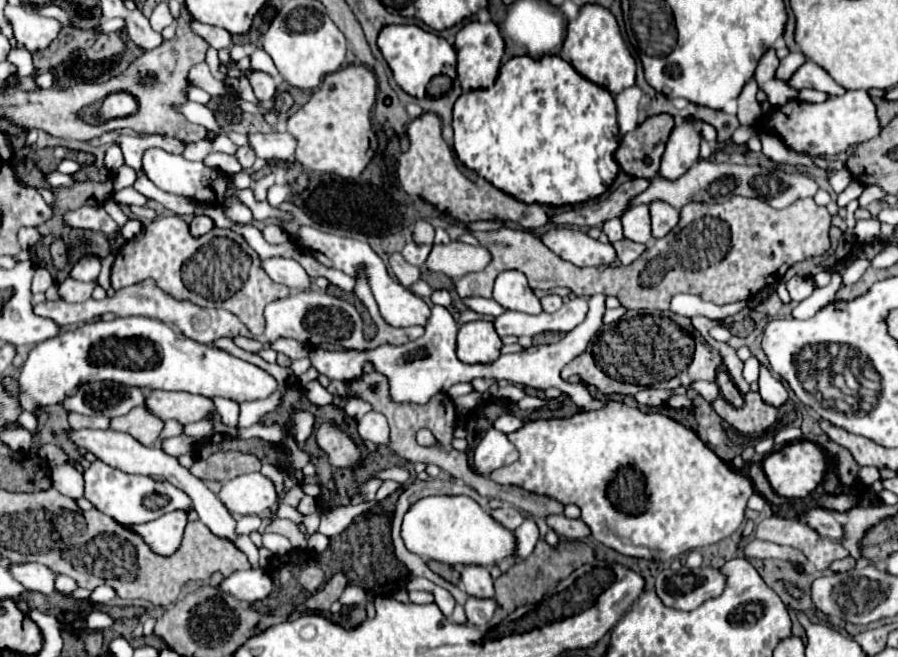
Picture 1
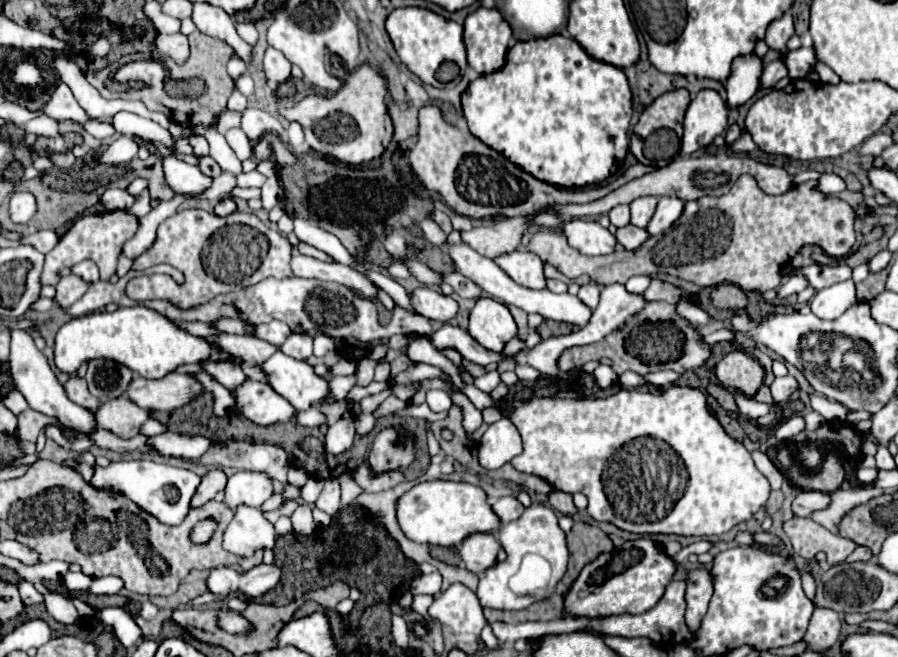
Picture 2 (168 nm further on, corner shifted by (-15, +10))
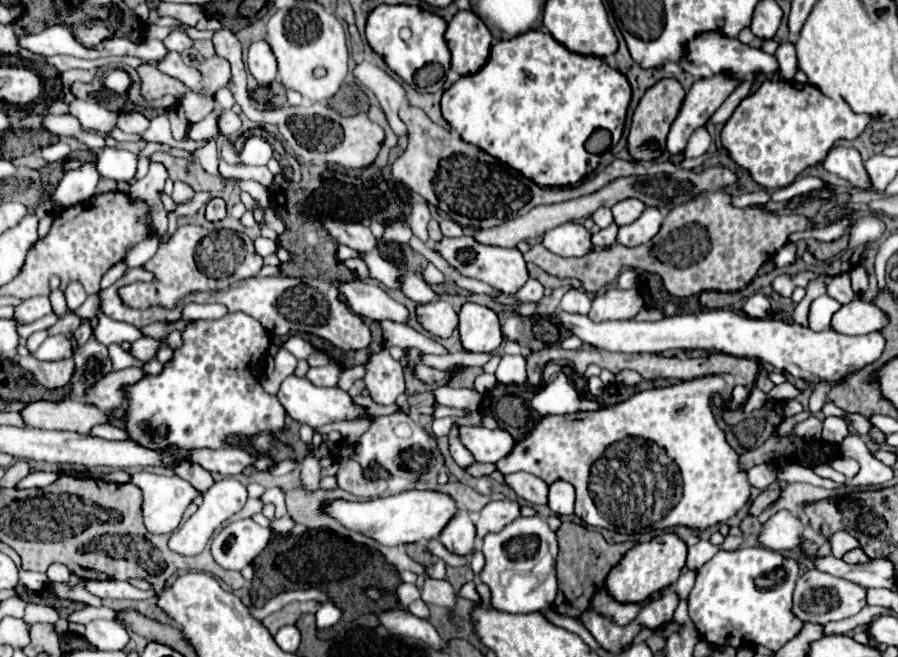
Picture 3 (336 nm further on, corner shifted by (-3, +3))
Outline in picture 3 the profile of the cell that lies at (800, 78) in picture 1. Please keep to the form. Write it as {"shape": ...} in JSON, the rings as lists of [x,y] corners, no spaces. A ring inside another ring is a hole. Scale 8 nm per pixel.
{"shape":[[[704,32],[704,36],[696,36],[696,40],[688,40],[684,46],[684,62],[692,66],[706,64],[714,74],[728,70],[728,74],[736,78],[744,78],[746,74],[774,74],[778,70],[778,62],[774,56],[762,52],[760,48],[752,48],[748,44],[740,44],[740,40],[728,40],[726,36],[720,36],[720,32]]]}

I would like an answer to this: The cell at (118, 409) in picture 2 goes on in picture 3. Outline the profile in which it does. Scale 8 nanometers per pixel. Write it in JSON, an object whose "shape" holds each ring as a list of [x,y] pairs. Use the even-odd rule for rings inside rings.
{"shape":[[[64,398],[58,402],[50,402],[50,400],[28,402],[22,408],[20,416],[24,424],[30,428],[70,430],[78,434],[88,434],[92,426],[106,424],[108,420],[108,416],[100,412],[96,406],[72,398]]]}

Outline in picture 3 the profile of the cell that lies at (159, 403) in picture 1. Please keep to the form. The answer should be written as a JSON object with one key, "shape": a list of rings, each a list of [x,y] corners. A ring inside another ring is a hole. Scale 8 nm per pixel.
{"shape":[[[140,366],[112,370],[112,372],[108,372],[108,376],[102,376],[96,384],[92,384],[92,388],[88,388],[88,392],[84,392],[84,402],[94,404],[102,412],[110,412],[124,402],[124,394],[122,394],[120,386],[134,384],[142,376],[144,376],[144,372],[140,370]]]}

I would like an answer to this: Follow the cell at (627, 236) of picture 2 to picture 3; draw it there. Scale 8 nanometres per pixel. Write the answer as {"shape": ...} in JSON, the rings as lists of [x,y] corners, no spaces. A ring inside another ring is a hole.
{"shape":[[[610,224],[608,228],[598,230],[596,234],[592,234],[592,244],[598,246],[598,248],[608,248],[616,242],[616,232],[618,232],[616,224]]]}

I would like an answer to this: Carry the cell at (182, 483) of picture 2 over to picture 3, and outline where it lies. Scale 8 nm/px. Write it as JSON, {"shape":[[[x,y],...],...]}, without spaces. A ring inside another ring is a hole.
{"shape":[[[138,472],[138,474],[132,476],[132,484],[136,484],[144,492],[144,506],[142,506],[144,524],[154,534],[170,534],[170,532],[174,532],[178,528],[178,524],[180,524],[180,518],[182,518],[186,506],[196,496],[200,496],[200,492],[196,492],[196,488],[192,488],[192,484],[178,478],[176,474]]]}

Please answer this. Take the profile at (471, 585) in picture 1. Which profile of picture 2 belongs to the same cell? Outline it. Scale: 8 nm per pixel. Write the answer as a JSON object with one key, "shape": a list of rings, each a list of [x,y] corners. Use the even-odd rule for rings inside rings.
{"shape":[[[490,533],[470,535],[458,547],[458,553],[466,569],[478,577],[484,575],[484,571],[488,571],[492,565],[498,563],[496,561],[498,551],[500,551],[500,541]]]}

